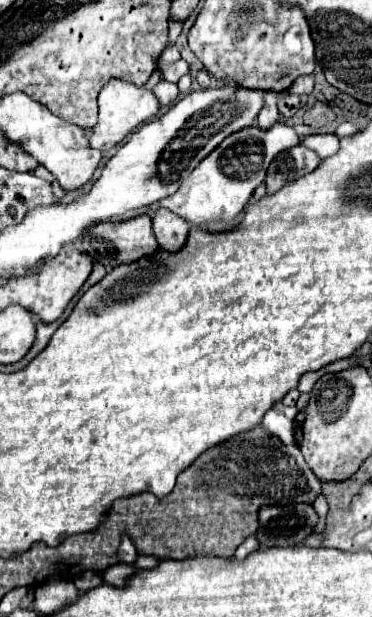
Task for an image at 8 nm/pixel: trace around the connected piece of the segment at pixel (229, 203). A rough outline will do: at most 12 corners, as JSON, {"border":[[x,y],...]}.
{"border":[[288,124],[230,134],[178,192],[152,206],[194,226],[232,220],[274,156],[300,136]]}

